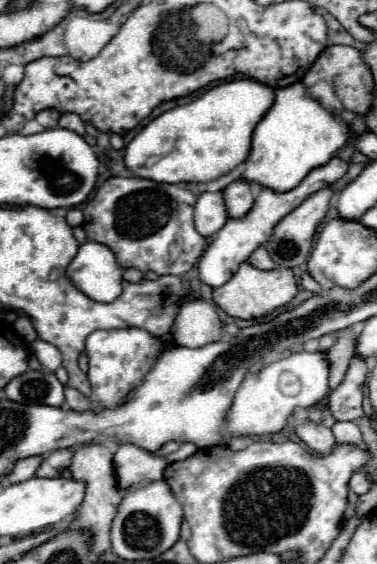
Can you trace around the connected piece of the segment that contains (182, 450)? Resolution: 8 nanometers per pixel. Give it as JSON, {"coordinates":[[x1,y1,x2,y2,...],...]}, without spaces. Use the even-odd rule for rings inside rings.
{"coordinates":[[186,442,186,444,180,444,180,448,178,448,174,454,168,454,168,456,166,456,166,462,172,464,172,462,176,462,176,460,186,460,186,458,190,458,190,456,196,454,196,452,198,452,198,446,194,446,192,442]]}

